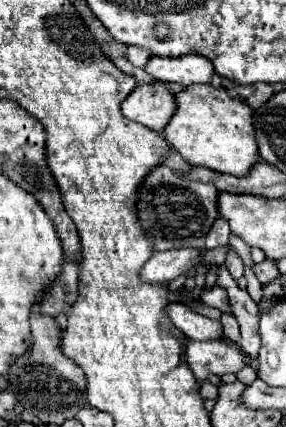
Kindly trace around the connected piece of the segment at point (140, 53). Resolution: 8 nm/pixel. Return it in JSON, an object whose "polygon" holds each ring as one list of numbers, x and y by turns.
{"polygon":[[128,46,128,48,126,48,126,60,132,62,134,66,138,66,138,68,144,68,144,66,146,66,146,60,148,60,150,56,152,56,152,54,146,52,144,48,134,48,134,46]]}

